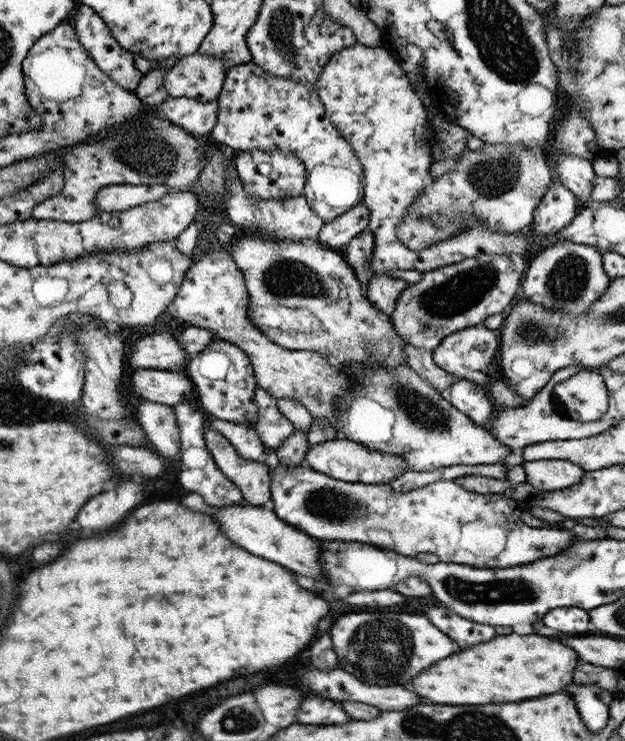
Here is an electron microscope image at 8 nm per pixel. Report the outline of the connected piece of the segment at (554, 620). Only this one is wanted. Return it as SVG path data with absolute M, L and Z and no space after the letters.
M578 607L553 608L543 618L548 628L554 628L558 632L590 632L590 628L596 632L590 624L588 611Z

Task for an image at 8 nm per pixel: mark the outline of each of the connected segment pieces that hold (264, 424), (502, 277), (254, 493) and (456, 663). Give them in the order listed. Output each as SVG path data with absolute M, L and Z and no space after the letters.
M258 388L255 402L259 419L255 422L254 429L267 451L275 452L288 436L294 434L294 424L282 414L277 405L277 398L267 390Z
M480 254L466 258L454 265L446 265L439 269L430 269L423 273L422 279L417 283L409 284L395 303L395 310L391 319L399 341L410 343L433 351L440 342L465 328L482 326L482 321L490 316L509 310L518 294L518 288L525 276L526 266L520 254Z
M206 428L204 440L216 466L240 489L246 504L260 507L271 500L271 474L267 461L242 458L216 429Z
M538 634L496 636L490 642L476 644L464 652L452 654L434 666L422 670L408 690L434 704L488 704L518 702L558 692L572 682L572 670L578 662L574 650Z

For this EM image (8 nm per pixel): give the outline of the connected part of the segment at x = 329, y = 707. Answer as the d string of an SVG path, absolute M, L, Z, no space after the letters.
M304 696L304 700L300 703L297 713L297 724L300 725L336 725L348 722L350 718L346 716L346 712L342 710L340 702L332 702L332 700L318 698L308 698Z

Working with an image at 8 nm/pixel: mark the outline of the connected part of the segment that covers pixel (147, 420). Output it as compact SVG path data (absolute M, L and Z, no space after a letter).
M141 400L137 418L150 440L150 449L164 460L174 460L180 449L180 432L174 408Z

